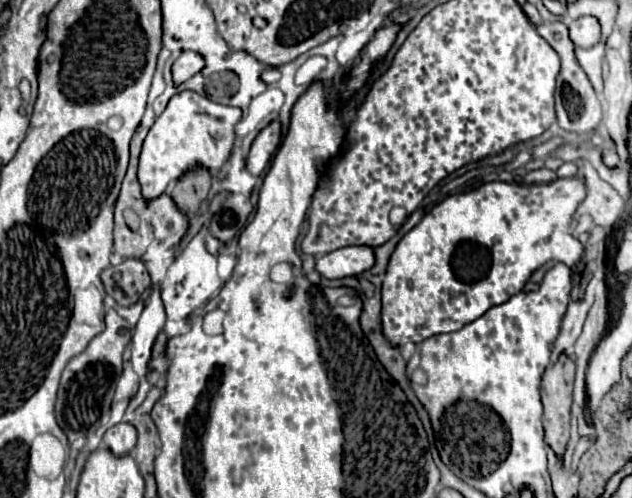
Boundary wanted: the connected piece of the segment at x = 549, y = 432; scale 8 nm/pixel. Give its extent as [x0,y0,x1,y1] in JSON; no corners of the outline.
[540,352,576,456]

